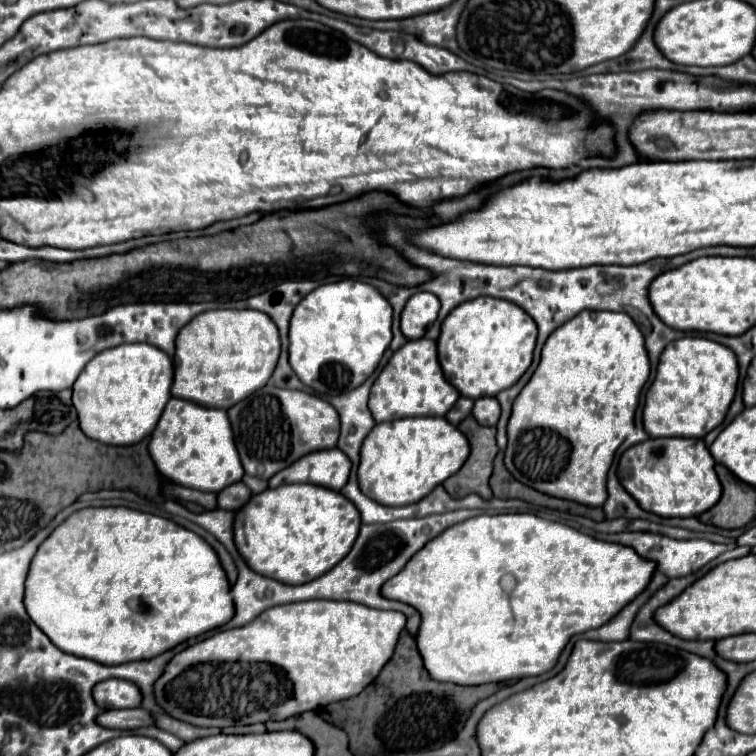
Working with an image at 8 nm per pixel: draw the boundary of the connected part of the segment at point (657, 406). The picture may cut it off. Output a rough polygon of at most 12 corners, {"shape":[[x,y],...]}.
{"shape":[[684,336],[644,402],[652,438],[704,438],[738,386],[736,354]]}

